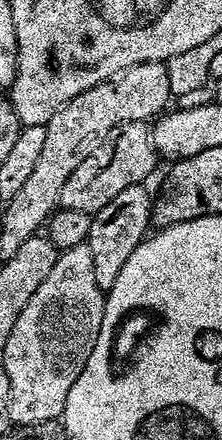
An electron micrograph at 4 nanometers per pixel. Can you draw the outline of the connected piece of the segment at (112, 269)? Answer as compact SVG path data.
M140 183L128 185L128 189L116 193L116 197L112 197L112 201L104 205L104 209L94 212L91 218L90 232L85 243L90 246L92 253L92 270L96 273L96 285L100 285L103 293L116 285L116 276L120 274L120 269L124 269L124 261L132 257L132 253L151 230L150 210L154 207L154 199L146 189Z

